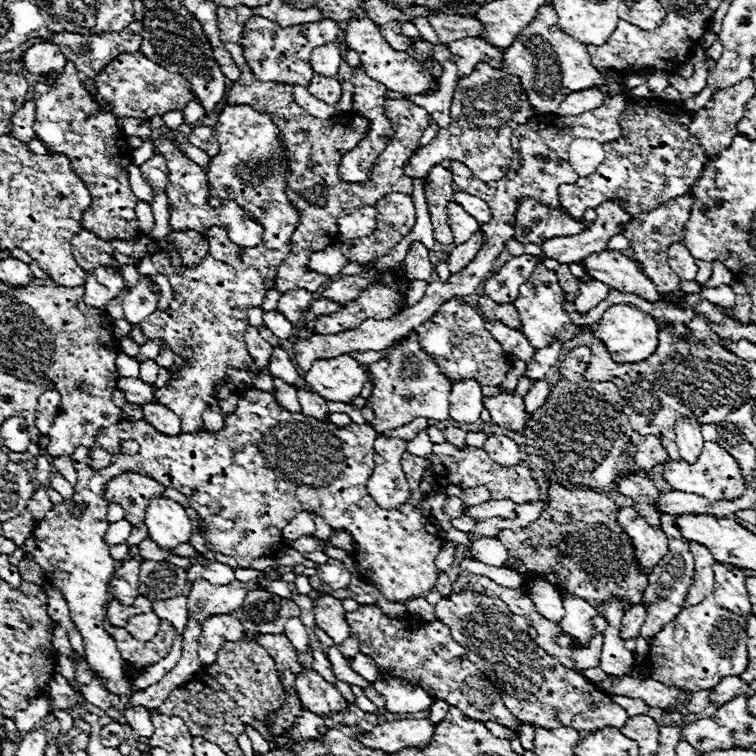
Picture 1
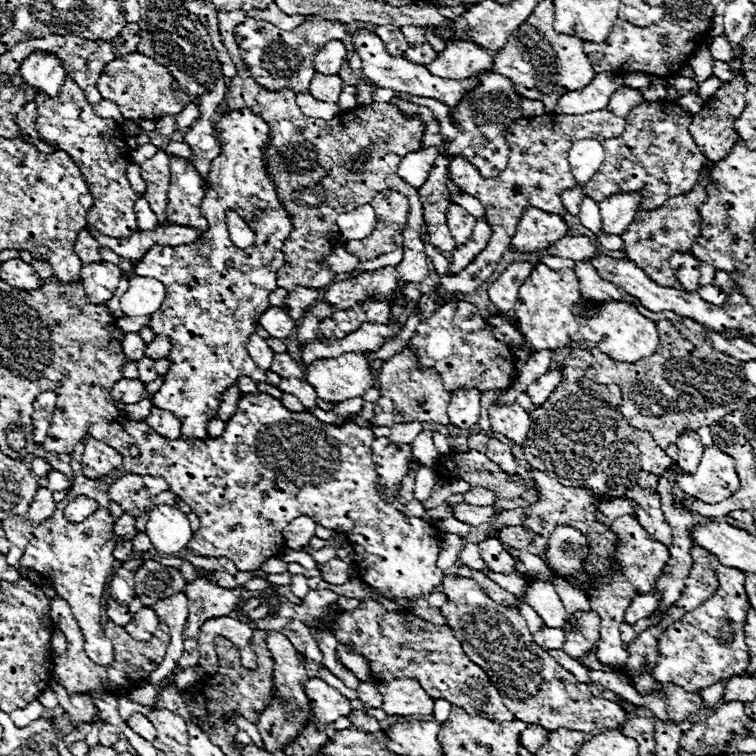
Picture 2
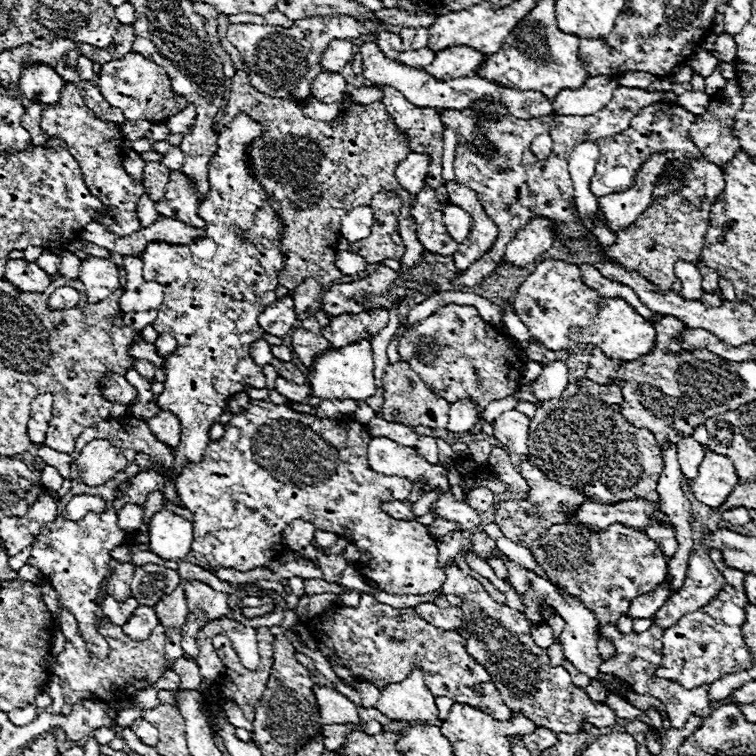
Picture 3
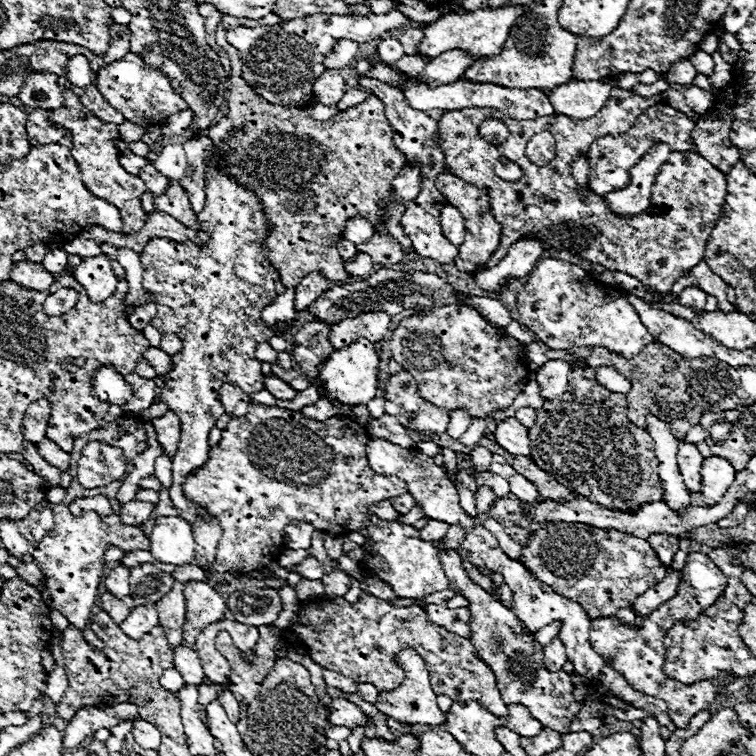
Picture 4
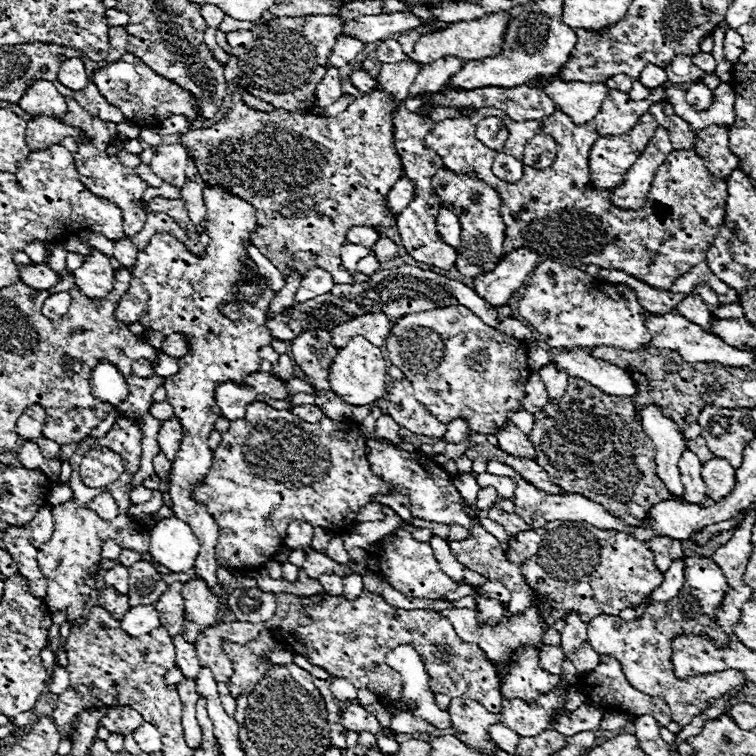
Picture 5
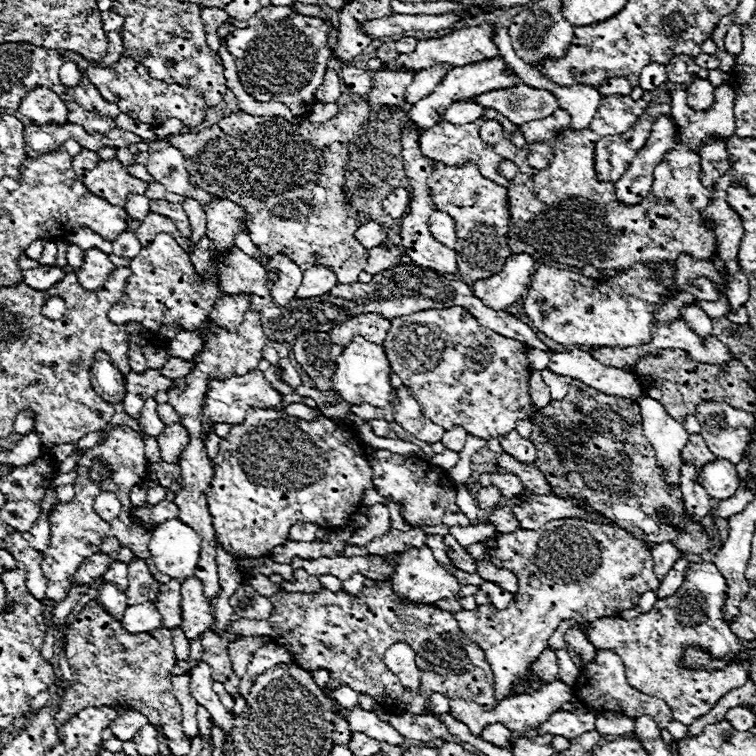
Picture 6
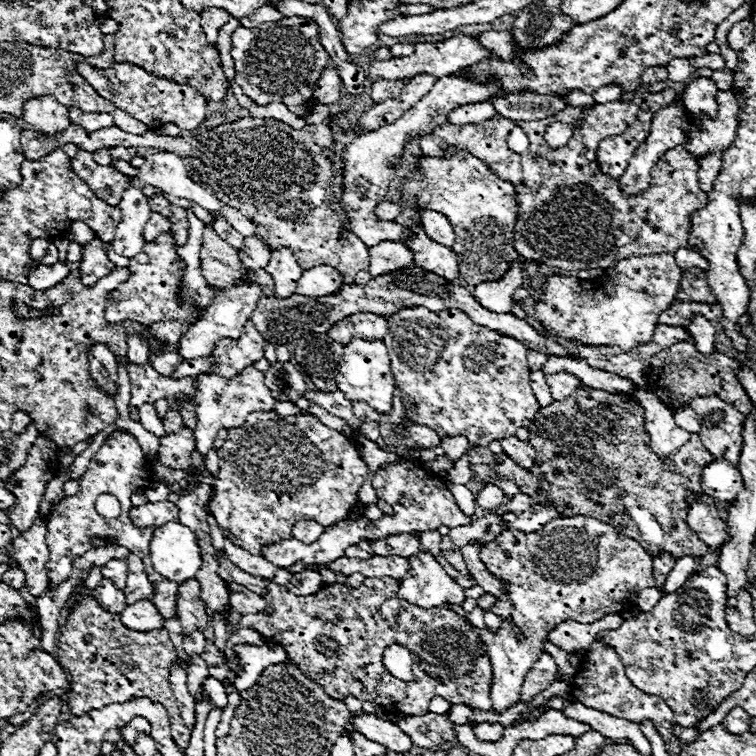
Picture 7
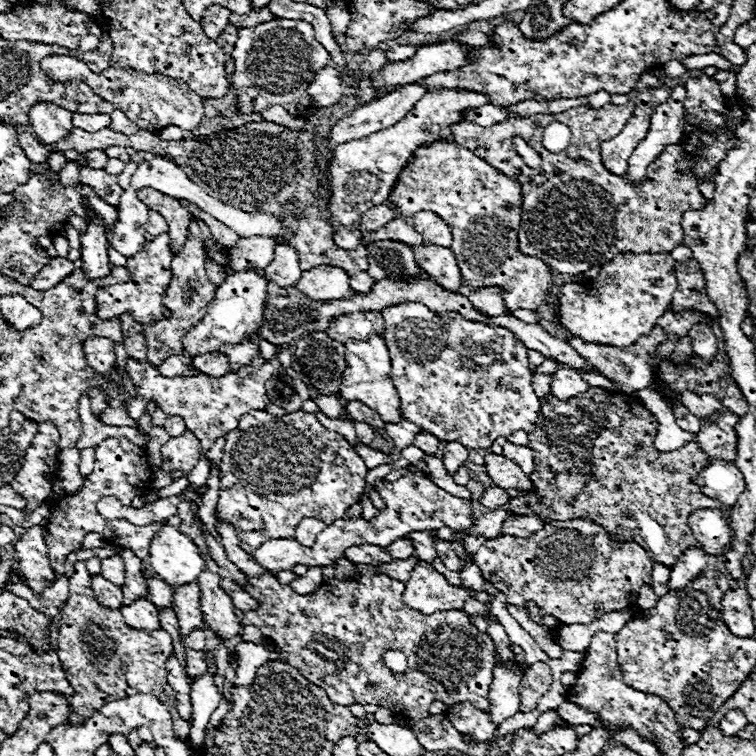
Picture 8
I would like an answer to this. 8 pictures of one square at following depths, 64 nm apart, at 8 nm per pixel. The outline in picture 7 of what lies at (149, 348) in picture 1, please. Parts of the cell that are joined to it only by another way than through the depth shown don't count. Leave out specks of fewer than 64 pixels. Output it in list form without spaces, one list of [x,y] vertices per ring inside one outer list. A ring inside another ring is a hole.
[[[236,284],[230,290],[222,290],[216,292],[216,296],[212,298],[210,306],[206,308],[204,316],[198,320],[198,324],[192,324],[188,328],[188,332],[182,334],[180,338],[180,348],[178,354],[182,358],[200,358],[200,356],[208,356],[214,348],[214,342],[220,338],[238,338],[246,320],[252,316],[252,310],[256,308],[256,302],[260,298],[260,288],[256,284]]]

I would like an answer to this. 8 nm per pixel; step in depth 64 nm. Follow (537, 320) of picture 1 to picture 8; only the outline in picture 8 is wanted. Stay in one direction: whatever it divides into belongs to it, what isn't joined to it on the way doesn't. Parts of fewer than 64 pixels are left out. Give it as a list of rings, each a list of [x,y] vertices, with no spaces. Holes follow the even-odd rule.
[[[626,252],[606,264],[596,278],[586,278],[580,284],[568,282],[558,290],[558,322],[568,334],[588,342],[618,346],[622,350],[636,344],[640,336],[646,336],[656,326],[656,320],[670,308],[672,294],[678,288],[674,274],[674,258],[664,252],[662,256],[642,254],[634,256]]]

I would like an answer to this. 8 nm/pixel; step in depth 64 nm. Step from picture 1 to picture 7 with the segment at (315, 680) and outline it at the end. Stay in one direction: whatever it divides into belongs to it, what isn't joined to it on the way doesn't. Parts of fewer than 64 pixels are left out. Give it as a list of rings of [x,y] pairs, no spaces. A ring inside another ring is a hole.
[[[356,714],[352,716],[352,728],[360,734],[364,734],[368,740],[374,740],[390,750],[396,750],[396,752],[408,752],[412,742],[410,738],[392,722],[388,720],[382,720],[382,718],[376,718],[374,714]]]

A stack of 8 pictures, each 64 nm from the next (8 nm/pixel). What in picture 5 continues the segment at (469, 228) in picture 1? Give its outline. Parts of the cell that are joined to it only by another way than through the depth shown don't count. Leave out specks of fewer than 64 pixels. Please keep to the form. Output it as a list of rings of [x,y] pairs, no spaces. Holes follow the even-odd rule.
[[[442,208],[438,212],[438,220],[436,220],[436,228],[438,228],[438,234],[446,240],[446,244],[458,248],[460,246],[460,232],[462,232],[462,226],[460,226],[460,220],[454,212],[450,212],[448,208]]]

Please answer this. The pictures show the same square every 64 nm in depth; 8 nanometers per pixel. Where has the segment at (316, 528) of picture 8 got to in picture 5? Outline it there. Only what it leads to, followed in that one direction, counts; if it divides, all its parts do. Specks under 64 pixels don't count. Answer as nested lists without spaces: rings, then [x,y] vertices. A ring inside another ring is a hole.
[[[296,520],[296,522],[288,524],[288,528],[286,528],[284,546],[292,548],[292,550],[310,546],[312,532],[314,532],[314,526],[312,526],[312,524],[306,524],[306,522],[302,522],[302,520]]]

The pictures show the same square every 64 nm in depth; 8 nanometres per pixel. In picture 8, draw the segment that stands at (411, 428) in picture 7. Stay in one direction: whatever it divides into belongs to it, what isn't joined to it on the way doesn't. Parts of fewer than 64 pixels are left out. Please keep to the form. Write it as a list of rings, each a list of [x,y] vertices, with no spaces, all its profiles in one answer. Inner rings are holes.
[[[420,430],[418,434],[416,434],[416,438],[414,438],[414,446],[418,446],[420,450],[424,450],[426,454],[434,454],[436,450],[438,450],[438,438],[434,436],[434,434],[430,434],[430,432],[426,432],[426,430]]]

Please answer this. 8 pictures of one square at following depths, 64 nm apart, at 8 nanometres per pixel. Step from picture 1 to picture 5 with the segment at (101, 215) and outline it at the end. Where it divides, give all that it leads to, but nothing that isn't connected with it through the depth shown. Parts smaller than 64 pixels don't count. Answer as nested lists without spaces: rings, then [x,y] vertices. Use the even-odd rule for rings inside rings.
[[[66,96],[66,104],[68,104],[68,112],[66,112],[66,116],[60,118],[60,122],[78,128],[82,134],[82,138],[76,142],[78,152],[74,154],[78,174],[86,176],[86,178],[82,178],[82,184],[86,184],[86,188],[90,188],[90,192],[94,192],[96,196],[102,196],[102,198],[118,204],[118,208],[122,208],[122,216],[124,216],[124,232],[126,232],[126,236],[134,236],[136,232],[142,230],[142,226],[146,222],[146,210],[140,206],[140,200],[142,200],[142,194],[148,188],[148,184],[142,178],[138,178],[136,174],[132,174],[132,170],[124,168],[116,156],[110,156],[106,152],[108,146],[112,146],[110,142],[118,134],[116,124],[104,122],[104,120],[92,116],[90,112],[82,110],[80,104],[76,100],[72,100],[70,96]]]

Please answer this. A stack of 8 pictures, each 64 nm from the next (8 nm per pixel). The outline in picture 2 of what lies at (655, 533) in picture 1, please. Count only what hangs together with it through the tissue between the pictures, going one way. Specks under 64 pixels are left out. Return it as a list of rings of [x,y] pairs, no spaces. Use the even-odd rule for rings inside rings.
[[[624,514],[618,520],[614,520],[612,528],[620,538],[620,546],[614,552],[614,556],[616,556],[616,568],[614,568],[616,574],[608,580],[606,586],[594,588],[594,596],[590,596],[590,606],[598,616],[602,616],[602,632],[600,632],[600,642],[598,642],[598,660],[604,666],[608,666],[610,670],[622,670],[628,662],[628,652],[624,650],[624,644],[620,640],[620,626],[622,626],[622,620],[624,620],[622,614],[630,606],[636,588],[640,592],[650,590],[650,584],[654,584],[658,572],[662,572],[662,568],[666,566],[666,560],[670,558],[670,552],[662,542],[658,542],[654,536],[650,536],[640,526],[640,522],[630,514]]]

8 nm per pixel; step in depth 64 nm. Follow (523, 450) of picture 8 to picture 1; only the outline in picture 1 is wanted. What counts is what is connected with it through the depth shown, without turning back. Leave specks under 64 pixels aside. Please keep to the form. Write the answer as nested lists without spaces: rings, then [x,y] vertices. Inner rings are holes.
[[[502,392],[498,396],[484,396],[484,408],[490,412],[492,422],[502,428],[522,430],[526,426],[528,414],[522,396],[514,392]]]

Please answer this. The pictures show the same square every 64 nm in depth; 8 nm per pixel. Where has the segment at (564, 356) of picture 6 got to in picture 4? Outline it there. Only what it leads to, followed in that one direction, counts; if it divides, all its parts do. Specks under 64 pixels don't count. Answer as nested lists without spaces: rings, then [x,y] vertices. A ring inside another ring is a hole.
[[[598,368],[596,380],[598,380],[598,384],[602,384],[604,388],[608,388],[610,392],[626,394],[626,392],[630,390],[630,382],[628,382],[624,376],[620,376],[618,372],[614,372],[614,368]]]

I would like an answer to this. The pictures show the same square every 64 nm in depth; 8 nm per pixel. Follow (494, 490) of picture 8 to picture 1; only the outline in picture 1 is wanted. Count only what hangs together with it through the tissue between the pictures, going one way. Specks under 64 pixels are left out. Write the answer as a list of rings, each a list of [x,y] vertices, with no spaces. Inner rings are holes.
[[[474,486],[474,488],[463,489],[459,498],[466,506],[476,506],[490,500],[490,492],[482,486]]]

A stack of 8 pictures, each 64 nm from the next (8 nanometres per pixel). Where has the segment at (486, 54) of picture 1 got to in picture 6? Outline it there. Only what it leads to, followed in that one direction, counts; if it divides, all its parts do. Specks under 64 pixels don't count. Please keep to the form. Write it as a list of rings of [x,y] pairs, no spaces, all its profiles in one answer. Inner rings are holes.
[[[436,64],[428,70],[422,70],[422,72],[416,72],[412,84],[406,88],[404,92],[404,100],[408,104],[416,104],[418,100],[422,100],[424,96],[428,96],[440,82],[442,78],[450,72],[450,68],[446,64]]]

